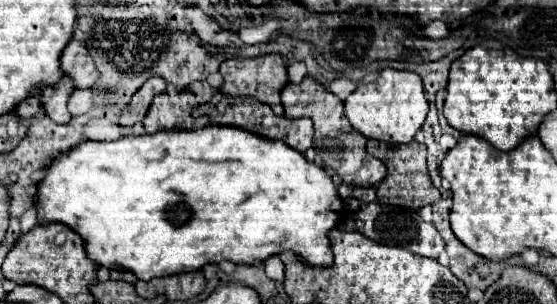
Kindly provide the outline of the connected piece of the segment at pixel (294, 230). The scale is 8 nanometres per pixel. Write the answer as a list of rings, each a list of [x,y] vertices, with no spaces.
[[[206,126],[200,130],[160,130],[156,134],[144,136],[124,136],[114,142],[82,142],[76,148],[68,150],[66,154],[58,154],[52,158],[50,166],[46,168],[46,176],[38,182],[36,192],[36,208],[38,208],[38,224],[60,222],[68,228],[76,230],[78,236],[84,240],[86,256],[104,268],[124,268],[134,272],[138,280],[152,280],[160,276],[172,276],[182,272],[200,270],[206,264],[220,264],[222,260],[230,260],[234,264],[254,264],[264,262],[270,256],[282,254],[290,250],[298,254],[310,266],[330,266],[332,264],[332,250],[328,240],[328,230],[332,230],[342,216],[344,202],[338,198],[336,186],[332,178],[326,174],[324,168],[308,162],[300,152],[292,152],[288,144],[280,144],[280,140],[260,140],[260,136],[252,136],[250,132],[240,132],[240,128],[216,128]]]

